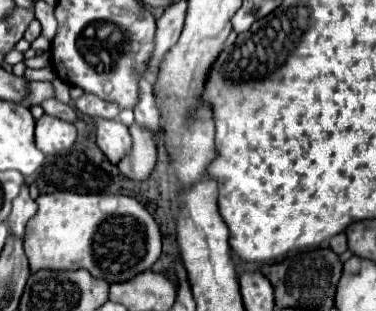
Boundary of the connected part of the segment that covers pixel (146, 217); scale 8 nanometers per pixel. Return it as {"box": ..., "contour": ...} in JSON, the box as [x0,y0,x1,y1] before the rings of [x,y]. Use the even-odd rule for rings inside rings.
{"box":[25,192,161,284],"contour":[[[53,192],[53,194],[45,194],[45,196],[39,196],[37,198],[37,204],[39,204],[39,210],[35,214],[35,218],[31,218],[31,222],[27,222],[25,226],[25,254],[29,258],[29,264],[31,264],[31,272],[35,270],[43,270],[43,268],[53,268],[53,270],[87,270],[91,272],[95,278],[103,278],[107,280],[109,284],[113,282],[127,282],[131,278],[135,278],[137,274],[149,270],[157,258],[161,256],[161,232],[159,232],[159,226],[157,222],[153,220],[153,216],[147,212],[147,208],[137,202],[135,198],[131,196],[121,196],[121,194],[77,194],[77,192]]]}

